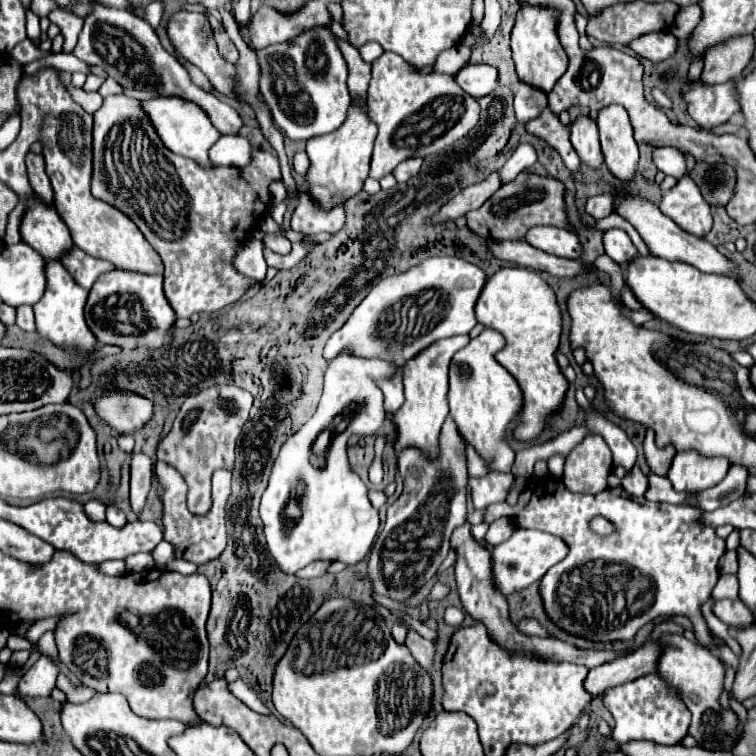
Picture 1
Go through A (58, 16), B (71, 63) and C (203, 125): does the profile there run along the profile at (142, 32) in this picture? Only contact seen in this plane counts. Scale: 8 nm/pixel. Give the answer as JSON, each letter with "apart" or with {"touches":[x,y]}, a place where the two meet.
{"A":{"touches":[78,35]},"B":{"touches":[80,59]},"C":{"touches":[196,105]}}

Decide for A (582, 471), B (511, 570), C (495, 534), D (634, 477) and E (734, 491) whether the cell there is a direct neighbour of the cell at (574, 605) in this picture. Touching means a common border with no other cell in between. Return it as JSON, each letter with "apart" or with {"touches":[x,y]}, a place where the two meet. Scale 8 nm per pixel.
{"A":{"touches":[579,492]},"B":{"touches":[554,535]},"C":{"touches":[504,517]},"D":{"touches":[630,494]},"E":{"touches":[699,507]}}

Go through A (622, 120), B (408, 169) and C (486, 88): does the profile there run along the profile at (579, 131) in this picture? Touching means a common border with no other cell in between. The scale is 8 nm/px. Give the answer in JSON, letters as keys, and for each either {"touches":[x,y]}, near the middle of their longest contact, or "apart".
{"A":{"touches":[599,140]},"B":"apart","C":"apart"}

